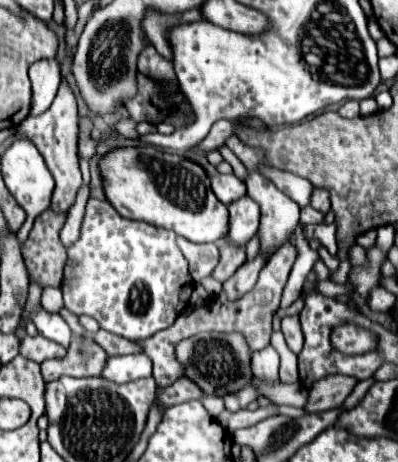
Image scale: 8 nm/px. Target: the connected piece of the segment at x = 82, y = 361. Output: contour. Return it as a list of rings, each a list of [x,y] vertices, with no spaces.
[[[72,336],[72,348],[66,356],[42,362],[44,382],[58,380],[60,376],[100,376],[106,366],[108,354],[92,336]]]

